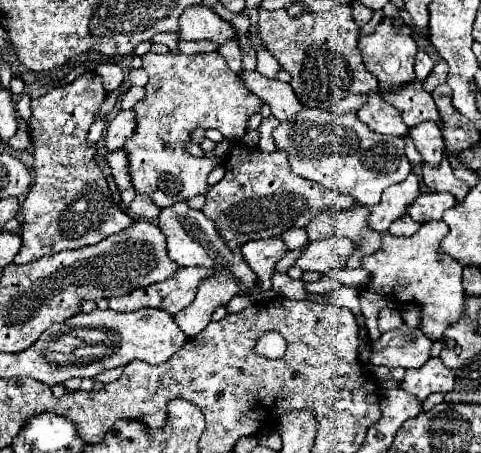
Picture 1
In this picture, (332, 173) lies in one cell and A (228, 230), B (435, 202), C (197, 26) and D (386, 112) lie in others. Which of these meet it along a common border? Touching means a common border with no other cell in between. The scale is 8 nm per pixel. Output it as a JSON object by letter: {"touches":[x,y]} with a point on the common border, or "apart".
{"A":{"touches":[312,180]},"B":"apart","C":"apart","D":{"touches":[375,130]}}

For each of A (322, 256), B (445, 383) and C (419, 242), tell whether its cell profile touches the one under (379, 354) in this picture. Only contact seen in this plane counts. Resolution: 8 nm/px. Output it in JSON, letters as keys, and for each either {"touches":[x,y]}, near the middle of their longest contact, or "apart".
{"A":"apart","B":{"touches":[419,366]},"C":{"touches":[426,334]}}

